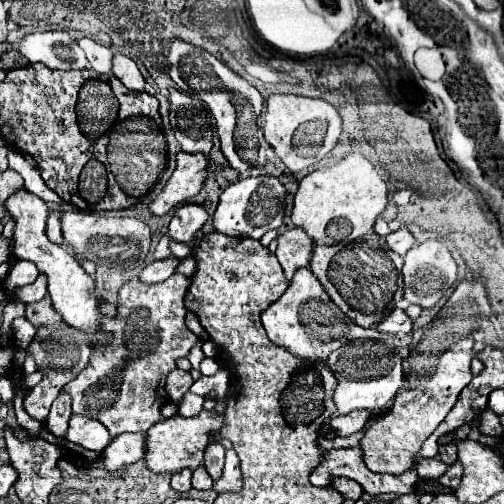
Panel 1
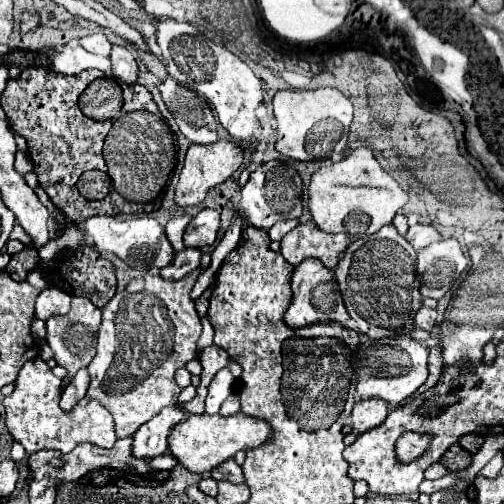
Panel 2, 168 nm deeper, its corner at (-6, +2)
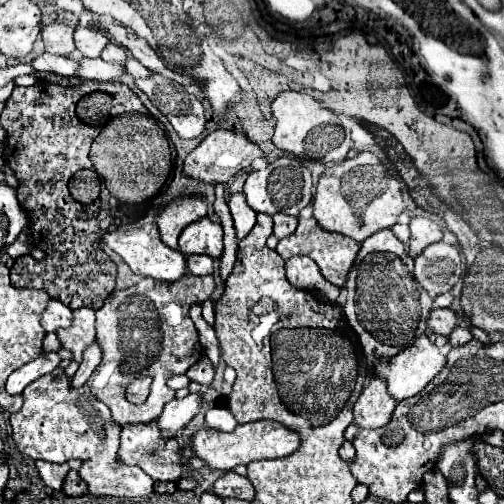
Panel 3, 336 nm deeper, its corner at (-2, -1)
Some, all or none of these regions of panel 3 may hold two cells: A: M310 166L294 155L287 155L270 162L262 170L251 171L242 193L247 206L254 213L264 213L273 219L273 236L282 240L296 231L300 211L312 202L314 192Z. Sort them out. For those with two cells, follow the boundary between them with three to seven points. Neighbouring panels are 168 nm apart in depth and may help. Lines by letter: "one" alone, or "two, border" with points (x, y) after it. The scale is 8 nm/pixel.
A: two, border (271, 216), (274, 213), (280, 212), (297, 217)

